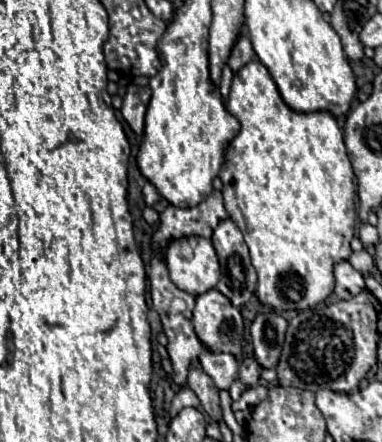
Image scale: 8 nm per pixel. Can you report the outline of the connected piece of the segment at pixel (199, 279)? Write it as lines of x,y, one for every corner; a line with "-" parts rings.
185,237
169,243
167,267
171,281
189,295
197,297
217,287
221,277
219,261
209,239

